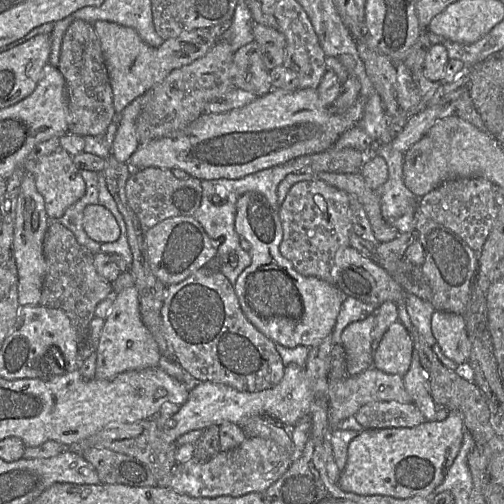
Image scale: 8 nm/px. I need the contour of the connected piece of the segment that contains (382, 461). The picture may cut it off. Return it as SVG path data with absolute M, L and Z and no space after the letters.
M450 411L442 421L425 420L413 427L360 431L349 444L347 463L337 484L342 490L358 495L430 498L461 448L464 429L462 415Z

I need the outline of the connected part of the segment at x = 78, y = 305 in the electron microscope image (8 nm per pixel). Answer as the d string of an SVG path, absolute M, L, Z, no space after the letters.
M53 222L44 237L46 274L39 305L62 310L70 319L77 336L78 351L89 335L90 322L100 302L113 292L112 283L101 277L94 266L94 254L80 245L74 234L61 223Z

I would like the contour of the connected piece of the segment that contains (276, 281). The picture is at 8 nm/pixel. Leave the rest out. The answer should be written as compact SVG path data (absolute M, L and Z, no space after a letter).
M246 192L236 202L235 230L250 244L250 265L234 284L234 291L246 318L267 338L285 348L313 348L331 335L345 295L334 284L303 276L279 251L282 224L278 215L257 192Z

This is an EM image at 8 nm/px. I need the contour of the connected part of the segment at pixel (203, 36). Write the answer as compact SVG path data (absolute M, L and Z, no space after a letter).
M96 21L92 26L101 43L117 115L135 98L161 83L171 71L204 56L218 41L208 28L200 28L164 40L159 47L151 47L142 41L133 28L108 21Z

